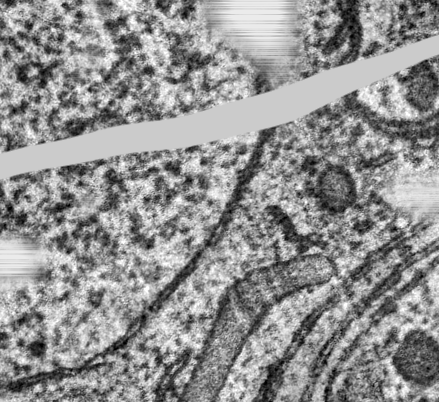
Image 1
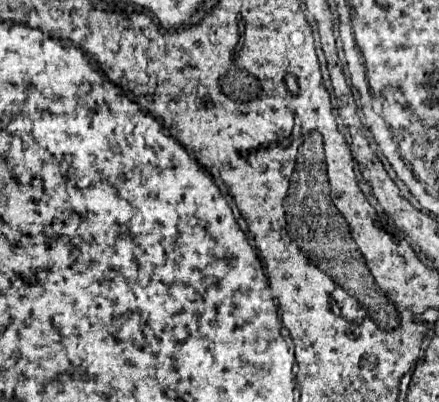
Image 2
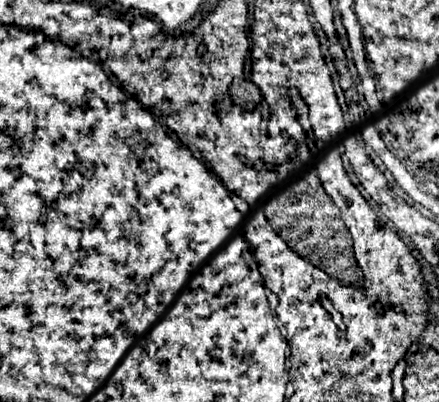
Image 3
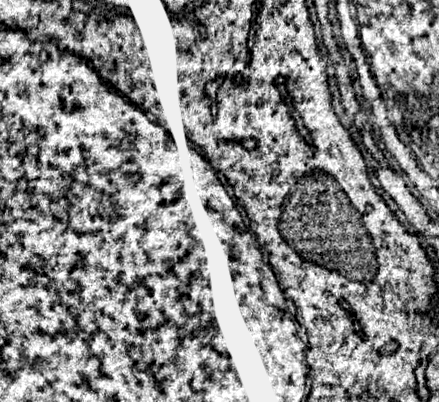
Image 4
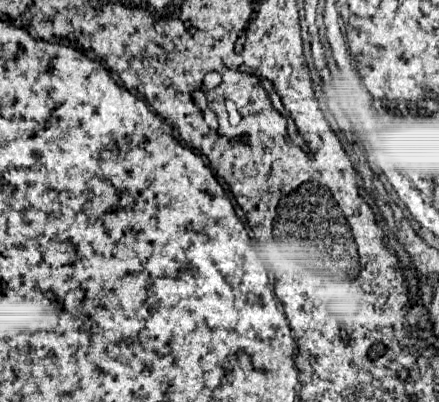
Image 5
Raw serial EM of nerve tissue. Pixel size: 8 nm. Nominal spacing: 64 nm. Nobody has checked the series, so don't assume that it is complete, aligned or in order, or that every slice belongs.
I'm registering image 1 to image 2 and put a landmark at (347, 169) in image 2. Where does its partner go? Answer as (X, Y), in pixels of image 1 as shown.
(306, 312)

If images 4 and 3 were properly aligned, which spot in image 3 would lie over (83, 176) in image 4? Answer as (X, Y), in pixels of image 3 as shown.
(101, 177)

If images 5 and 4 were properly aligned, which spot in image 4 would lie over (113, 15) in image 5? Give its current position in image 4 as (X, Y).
(101, 20)

